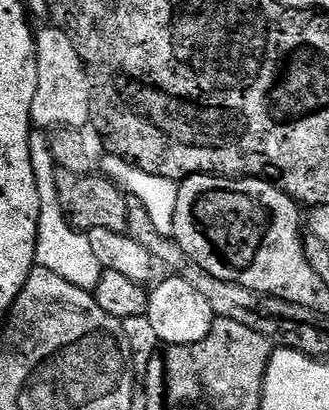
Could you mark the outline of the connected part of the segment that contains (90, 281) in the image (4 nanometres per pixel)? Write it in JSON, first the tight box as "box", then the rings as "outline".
{"box":[29,131,102,289],"outline":[[[33,131],[29,135],[29,154],[37,180],[39,191],[39,219],[37,220],[37,259],[36,264],[47,271],[55,271],[59,279],[67,279],[80,289],[92,289],[97,286],[102,275],[99,259],[95,259],[95,251],[91,251],[88,236],[80,229],[74,229],[69,223],[65,212],[61,210],[59,195],[57,194],[57,179],[59,170],[53,163],[53,156],[49,150],[49,139],[44,132]]]}

